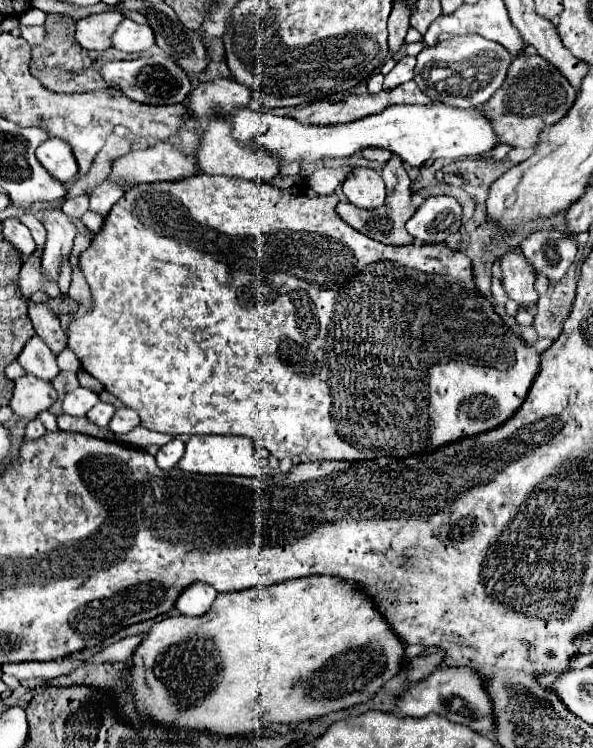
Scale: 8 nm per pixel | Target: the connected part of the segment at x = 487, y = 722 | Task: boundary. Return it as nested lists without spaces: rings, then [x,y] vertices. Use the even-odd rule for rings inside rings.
[[[437,668],[429,678],[411,684],[399,698],[397,698],[397,710],[403,716],[427,716],[427,714],[441,714],[451,722],[467,724],[475,732],[479,730],[493,730],[493,720],[491,720],[491,702],[487,698],[487,692],[483,688],[483,678],[475,674],[471,668]],[[453,698],[461,698],[465,702],[465,712],[455,712],[451,708]]]

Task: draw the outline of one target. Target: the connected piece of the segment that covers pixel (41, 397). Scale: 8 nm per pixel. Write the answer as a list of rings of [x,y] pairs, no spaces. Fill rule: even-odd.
[[[23,374],[13,382],[15,382],[15,390],[9,406],[21,418],[33,420],[39,412],[47,410],[57,400],[57,392],[47,380],[41,380],[31,374]]]

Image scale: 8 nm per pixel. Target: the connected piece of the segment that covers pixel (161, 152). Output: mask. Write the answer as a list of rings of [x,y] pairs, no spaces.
[[[155,142],[145,150],[133,150],[111,164],[111,182],[123,182],[123,188],[131,188],[143,182],[183,180],[195,172],[197,162],[185,158],[181,152],[171,150],[163,142]]]

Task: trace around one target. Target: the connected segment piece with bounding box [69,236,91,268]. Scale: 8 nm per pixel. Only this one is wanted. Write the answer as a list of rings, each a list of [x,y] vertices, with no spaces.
[[[78,236],[74,240],[74,246],[69,256],[69,262],[71,268],[75,265],[75,263],[79,260],[80,254],[86,250],[91,243],[91,239],[88,236]]]

